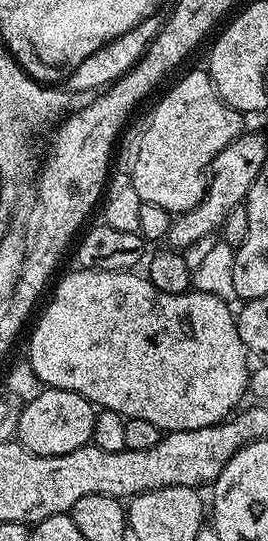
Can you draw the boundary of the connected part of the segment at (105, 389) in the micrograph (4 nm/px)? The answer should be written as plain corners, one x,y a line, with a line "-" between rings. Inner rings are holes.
81,267
75,268
75,270
75,273
66,273
62,278
60,278
61,276
57,278
59,281
58,286
54,289
54,298
47,303
46,310
43,311
42,318
39,319
38,326
35,327
34,334
30,337
28,360
43,386
79,393
82,397
87,397
91,405
95,407
111,409
125,418
148,419
148,423
156,423
156,427
171,433
216,425
219,421
227,420
239,408
238,400
244,395
247,396
248,393
251,370
246,369
248,350
240,339
235,314
227,302
216,299
216,295
197,291
165,293
150,282
149,276
142,274
141,277
141,272
138,271
113,273
112,271
96,271

